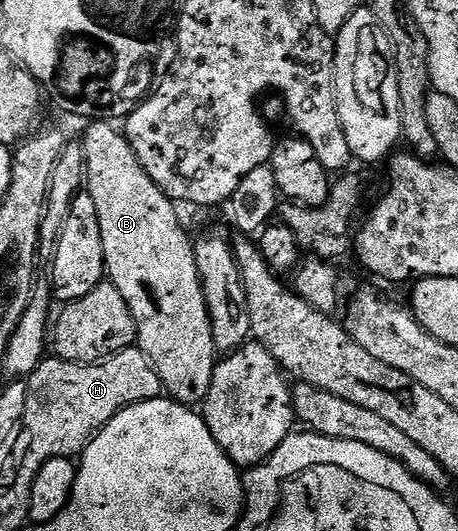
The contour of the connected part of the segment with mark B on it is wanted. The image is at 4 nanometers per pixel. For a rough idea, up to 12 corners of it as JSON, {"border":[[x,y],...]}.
{"border":[[104,119],[82,138],[107,280],[163,392],[218,352],[172,198]]}

